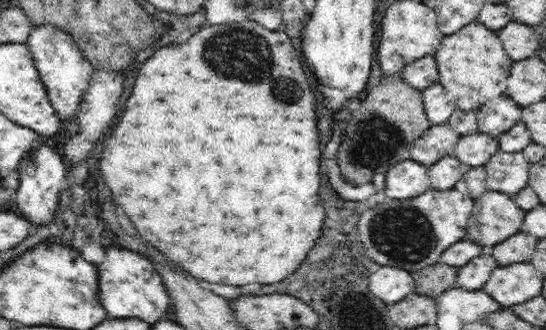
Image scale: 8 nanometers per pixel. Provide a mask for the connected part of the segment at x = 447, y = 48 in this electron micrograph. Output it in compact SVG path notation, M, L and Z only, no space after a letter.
M480 18L457 30L454 34L443 36L436 52L439 82L456 96L457 108L463 111L477 110L496 96L506 94L506 80L510 76L512 60L504 52L498 32L483 24Z

